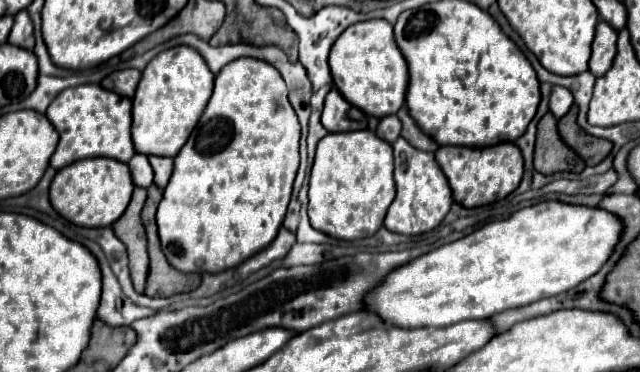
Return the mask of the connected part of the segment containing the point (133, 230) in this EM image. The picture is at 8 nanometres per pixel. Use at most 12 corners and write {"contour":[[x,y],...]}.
{"contour":[[135,188],[115,236],[127,246],[135,292],[149,272],[141,208],[147,190]]}

